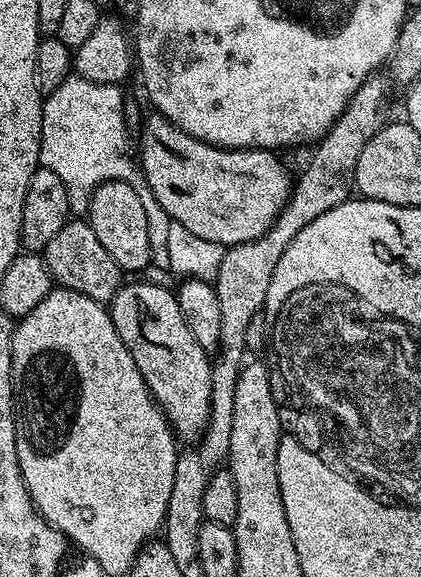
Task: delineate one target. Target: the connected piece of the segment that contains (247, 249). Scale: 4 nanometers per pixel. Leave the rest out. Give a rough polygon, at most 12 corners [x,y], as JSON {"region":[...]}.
{"region":[[370,76],[318,141],[261,238],[226,249],[213,281],[221,351],[197,441],[229,450],[245,330],[291,239],[352,195],[385,123]]}

